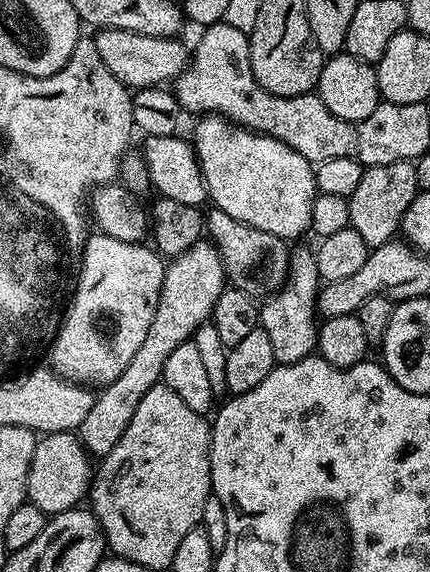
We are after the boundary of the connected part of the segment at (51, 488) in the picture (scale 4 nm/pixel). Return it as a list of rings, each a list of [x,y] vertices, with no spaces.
[[[77,433],[47,434],[39,437],[34,443],[32,464],[26,477],[26,496],[36,508],[40,508],[47,516],[53,516],[65,510],[75,509],[78,502],[87,497],[92,485],[91,455],[85,448]]]

